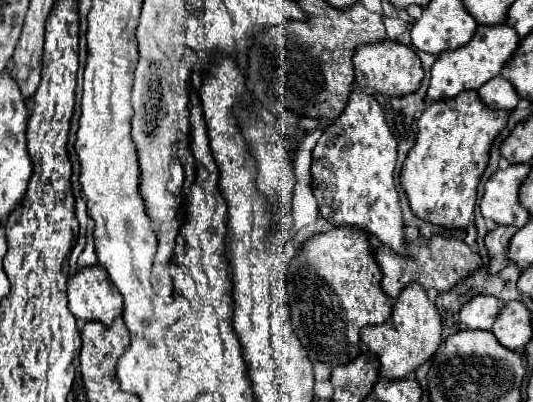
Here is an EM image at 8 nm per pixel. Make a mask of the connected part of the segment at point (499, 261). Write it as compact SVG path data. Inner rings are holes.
M497 226L495 230L487 232L485 246L489 250L489 274L501 272L509 260L507 260L507 244L517 232L515 226Z

